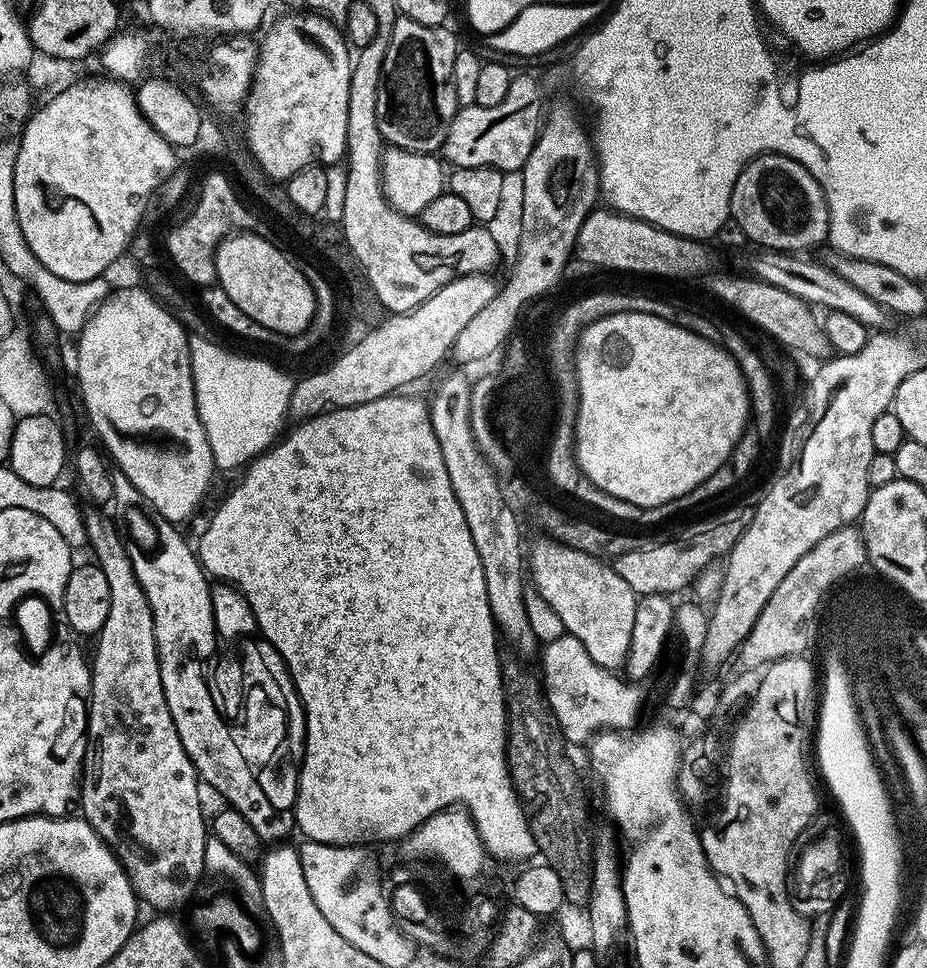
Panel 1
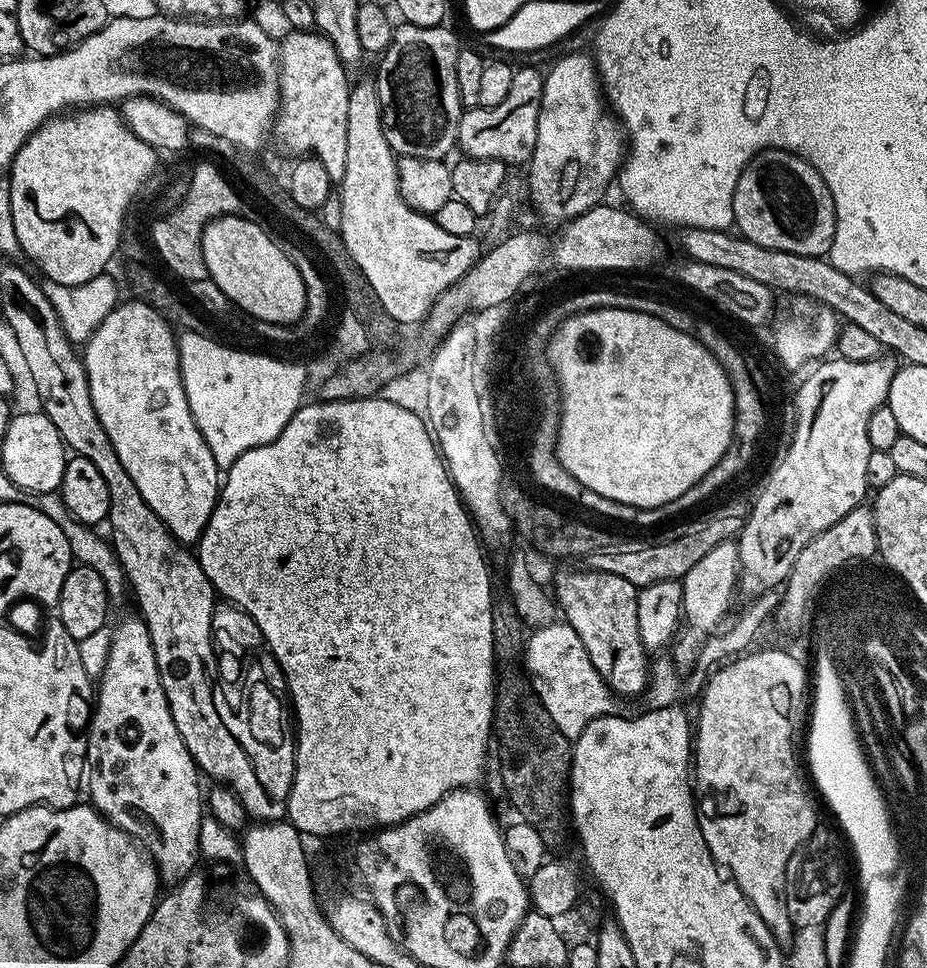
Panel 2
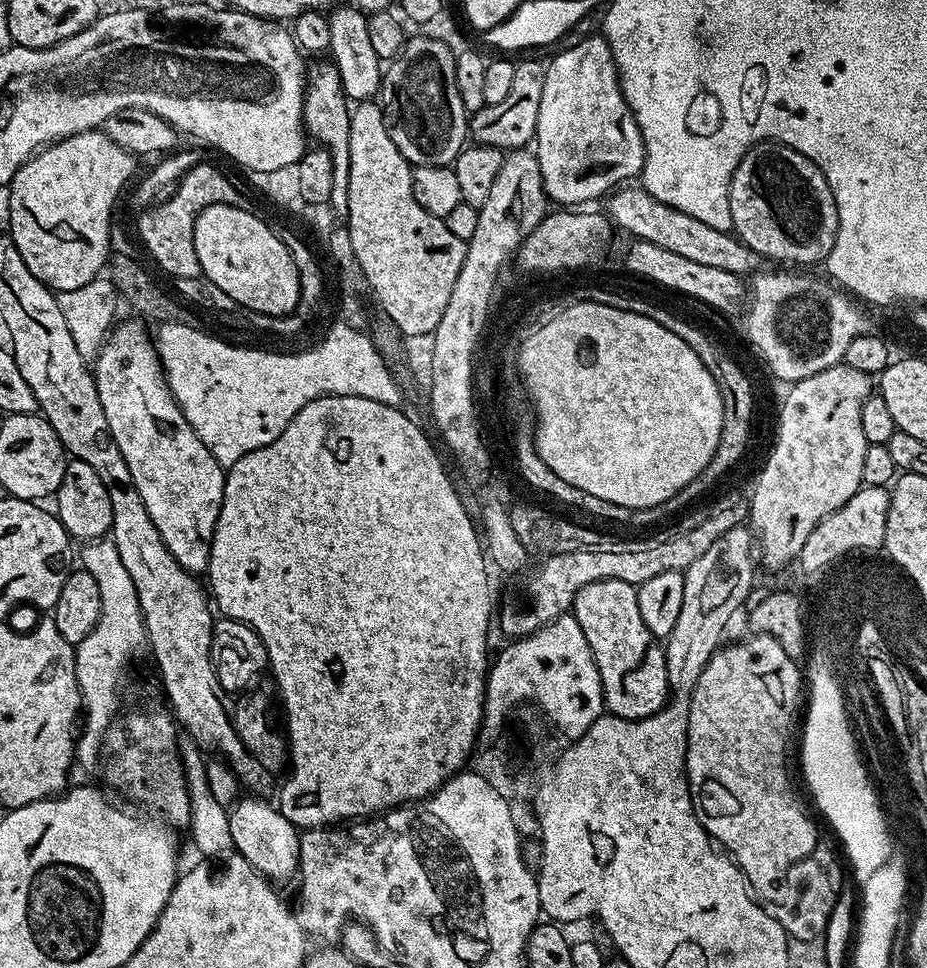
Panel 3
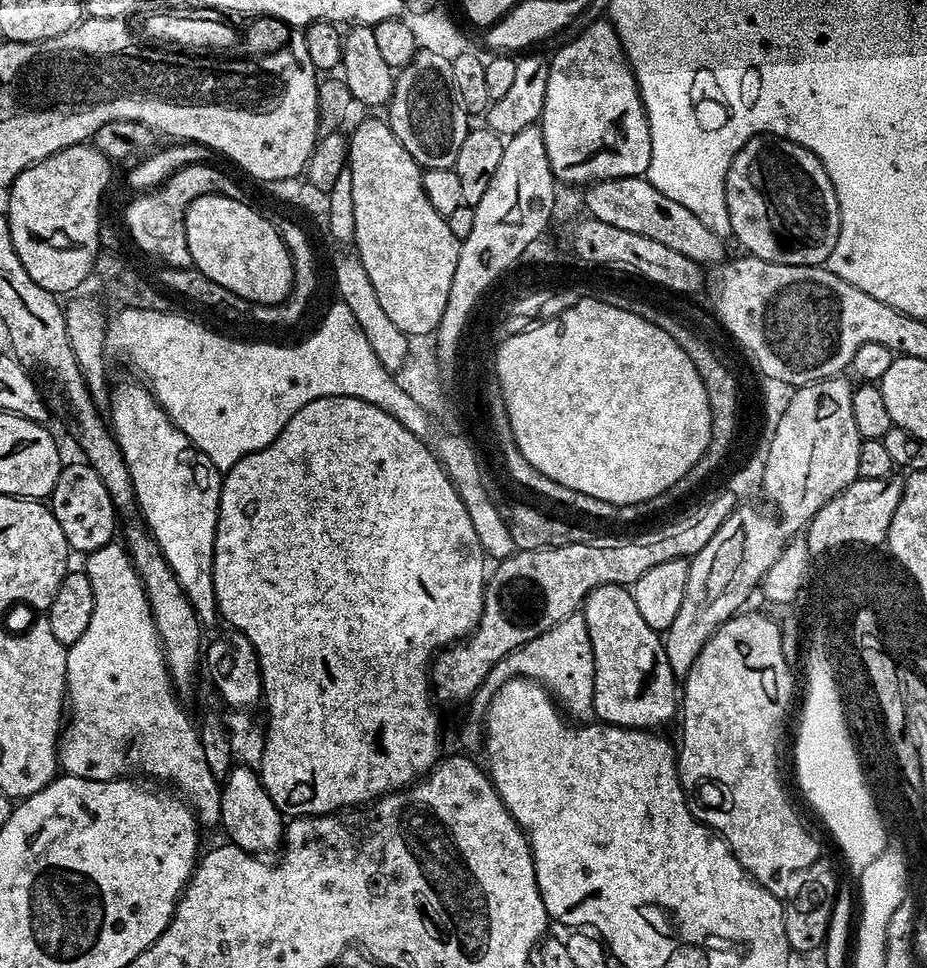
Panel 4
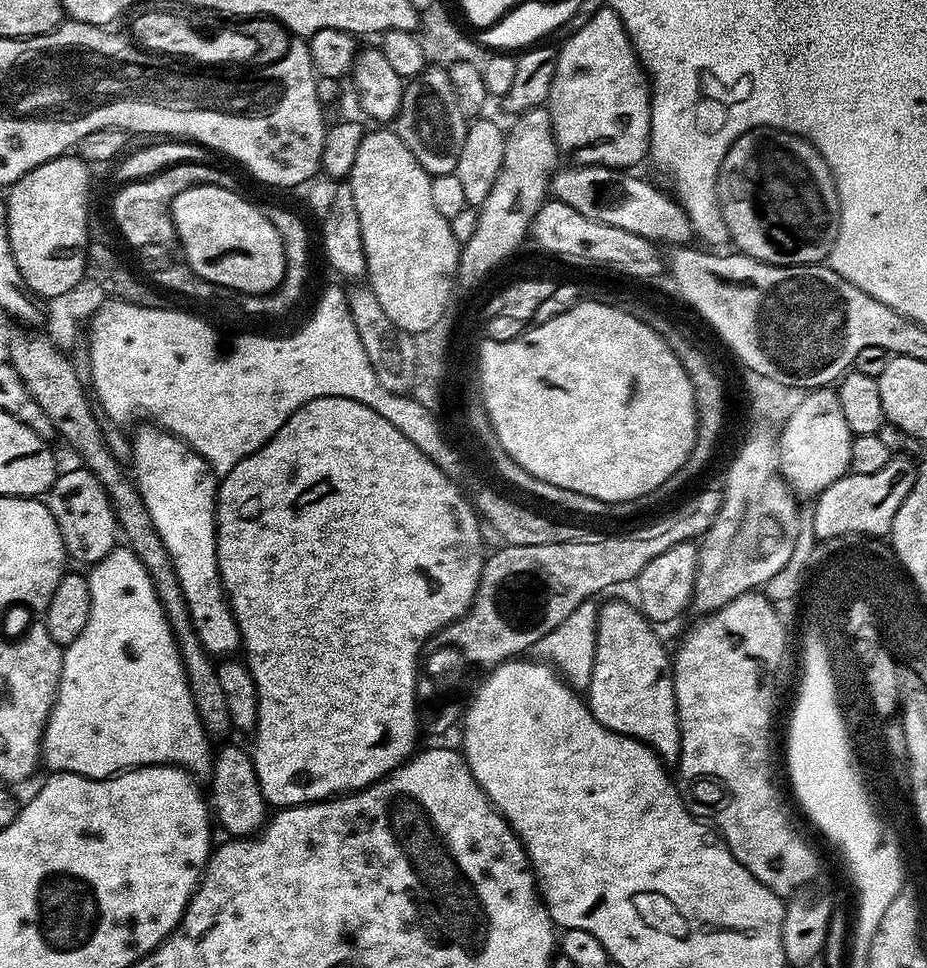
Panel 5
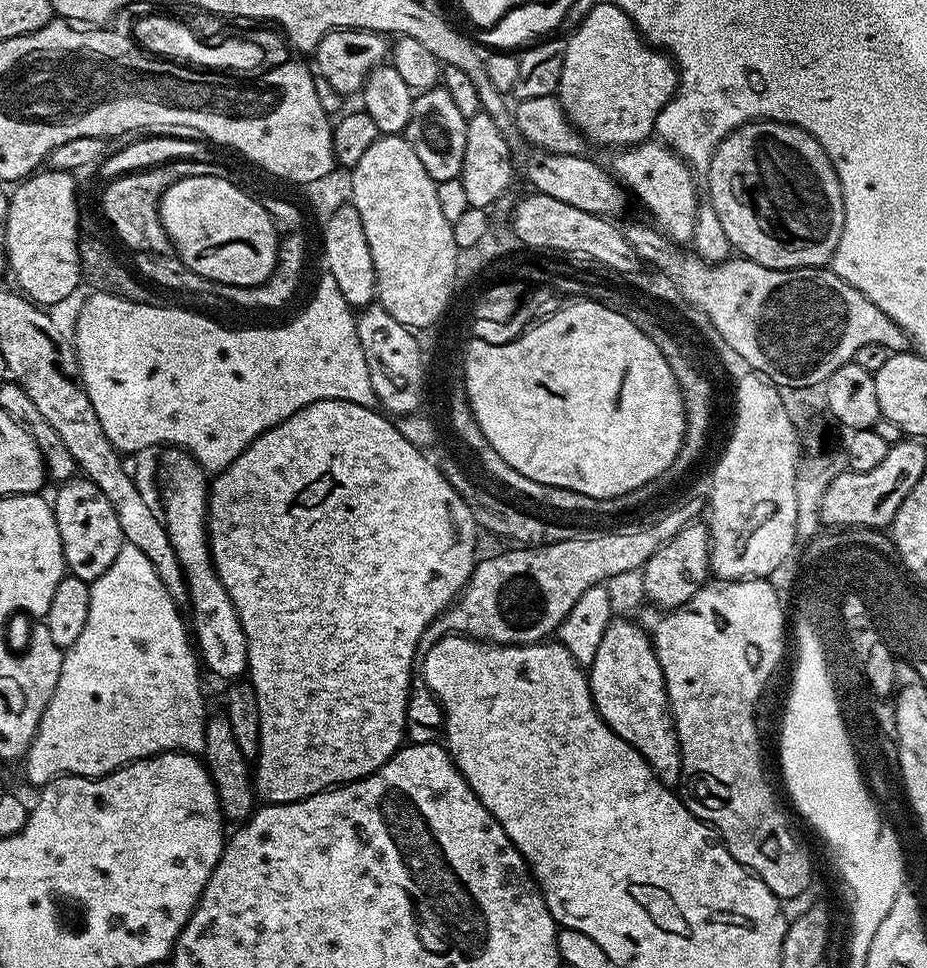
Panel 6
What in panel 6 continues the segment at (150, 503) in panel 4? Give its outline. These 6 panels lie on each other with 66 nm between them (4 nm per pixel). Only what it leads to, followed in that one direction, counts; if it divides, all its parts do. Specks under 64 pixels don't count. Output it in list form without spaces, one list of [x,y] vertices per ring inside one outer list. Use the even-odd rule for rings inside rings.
[[[172,446],[167,449],[168,452],[164,456],[164,469],[160,472],[160,484],[164,487],[164,512],[162,508],[162,519],[164,522],[164,528],[168,532],[168,537],[170,538],[170,546],[174,546],[174,554],[178,554],[178,562],[182,566],[184,571],[184,581],[188,584],[188,608],[190,613],[192,612],[192,620],[190,616],[190,632],[194,637],[194,647],[198,653],[199,659],[202,661],[203,667],[208,668],[216,676],[221,676],[224,682],[236,682],[241,679],[247,673],[248,670],[248,643],[246,642],[246,634],[242,630],[242,622],[238,618],[238,610],[234,606],[234,602],[230,598],[230,594],[226,590],[226,586],[222,586],[222,582],[218,578],[216,573],[216,566],[212,563],[212,549],[208,543],[208,494],[210,491],[210,480],[206,475],[203,468],[200,467],[200,463],[194,459],[193,456],[188,455],[187,452]]]

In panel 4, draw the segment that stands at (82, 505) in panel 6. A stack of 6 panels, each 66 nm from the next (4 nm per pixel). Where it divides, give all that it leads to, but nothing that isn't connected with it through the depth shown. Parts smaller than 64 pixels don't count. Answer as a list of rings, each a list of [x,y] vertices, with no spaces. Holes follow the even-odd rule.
[[[79,462],[80,464],[65,463],[61,467],[58,474],[58,482],[54,482],[54,490],[50,497],[50,507],[54,518],[58,518],[58,526],[62,526],[62,534],[66,534],[66,542],[69,549],[73,553],[81,552],[87,554],[96,552],[102,546],[113,543],[115,534],[118,532],[118,524],[116,528],[116,519],[118,513],[114,502],[110,498],[110,494],[106,494],[106,486],[102,486],[102,478],[98,478],[98,474],[86,462]]]

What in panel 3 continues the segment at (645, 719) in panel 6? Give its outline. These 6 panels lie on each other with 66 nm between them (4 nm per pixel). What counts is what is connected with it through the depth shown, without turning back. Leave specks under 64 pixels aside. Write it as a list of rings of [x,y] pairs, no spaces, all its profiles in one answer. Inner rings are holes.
[[[617,580],[590,582],[574,598],[571,614],[576,617],[586,636],[594,662],[601,674],[604,706],[611,715],[623,720],[641,720],[652,716],[670,700],[670,669],[661,641],[650,634],[646,622],[642,622],[642,610],[638,610],[637,585]]]

